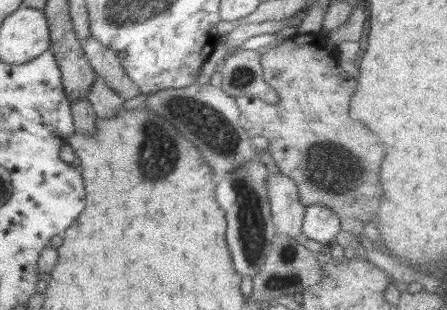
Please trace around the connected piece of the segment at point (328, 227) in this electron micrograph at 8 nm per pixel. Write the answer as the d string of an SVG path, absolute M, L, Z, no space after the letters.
M318 204L306 207L302 234L308 239L328 246L335 241L342 227L339 218L328 207Z

